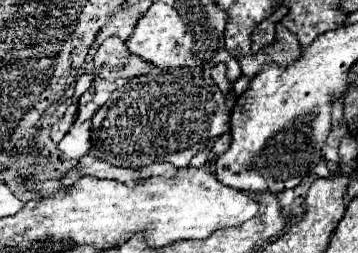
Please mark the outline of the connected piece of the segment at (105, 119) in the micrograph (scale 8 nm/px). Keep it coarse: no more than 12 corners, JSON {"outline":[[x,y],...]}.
{"outline":[[154,67],[96,111],[90,155],[186,167],[228,129],[194,67]]}

